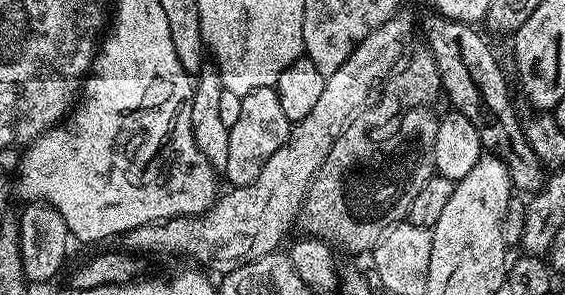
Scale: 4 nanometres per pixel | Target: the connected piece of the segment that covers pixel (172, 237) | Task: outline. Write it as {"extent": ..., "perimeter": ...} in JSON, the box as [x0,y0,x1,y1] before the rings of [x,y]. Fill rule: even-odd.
{"extent":[123,17,406,276],"perimeter":[[[402,17],[390,19],[361,43],[349,57],[349,61],[345,61],[345,65],[337,69],[337,73],[326,76],[317,105],[313,105],[313,109],[301,122],[292,126],[287,143],[281,145],[281,149],[277,149],[277,153],[273,153],[269,161],[265,161],[261,173],[257,173],[257,177],[249,181],[247,187],[231,187],[227,192],[224,190],[216,198],[214,205],[203,215],[182,215],[180,218],[166,219],[159,223],[146,223],[135,230],[128,231],[123,237],[128,245],[126,248],[138,254],[183,255],[196,259],[199,263],[215,263],[220,276],[227,275],[242,263],[278,252],[279,242],[286,237],[287,230],[291,226],[293,228],[296,226],[303,199],[307,196],[307,190],[311,188],[315,174],[321,169],[325,157],[329,157],[329,149],[333,149],[333,141],[337,141],[337,137],[345,133],[345,129],[355,120],[356,115],[376,98],[381,84],[396,70],[397,64],[404,58],[403,38],[406,35],[406,21]]]}

